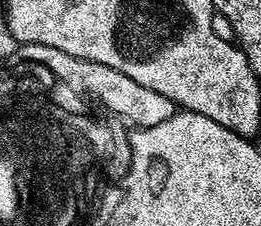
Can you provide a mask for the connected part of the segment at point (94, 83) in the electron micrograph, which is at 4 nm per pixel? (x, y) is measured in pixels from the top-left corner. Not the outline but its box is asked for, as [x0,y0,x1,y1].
[17,43,176,129]

